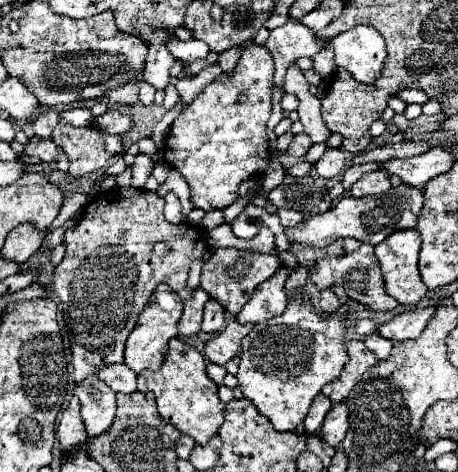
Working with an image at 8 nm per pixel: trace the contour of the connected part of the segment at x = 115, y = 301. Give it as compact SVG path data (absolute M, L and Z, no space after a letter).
M114 187L110 193L98 193L82 211L78 223L66 231L66 257L54 271L52 295L60 301L58 309L70 329L74 381L82 383L88 375L96 375L102 367L124 361L124 341L134 329L140 311L158 283L166 283L172 291L186 287L188 271L194 259L202 259L208 251L206 233L192 225L172 225L162 215L164 199L154 191L136 187Z

